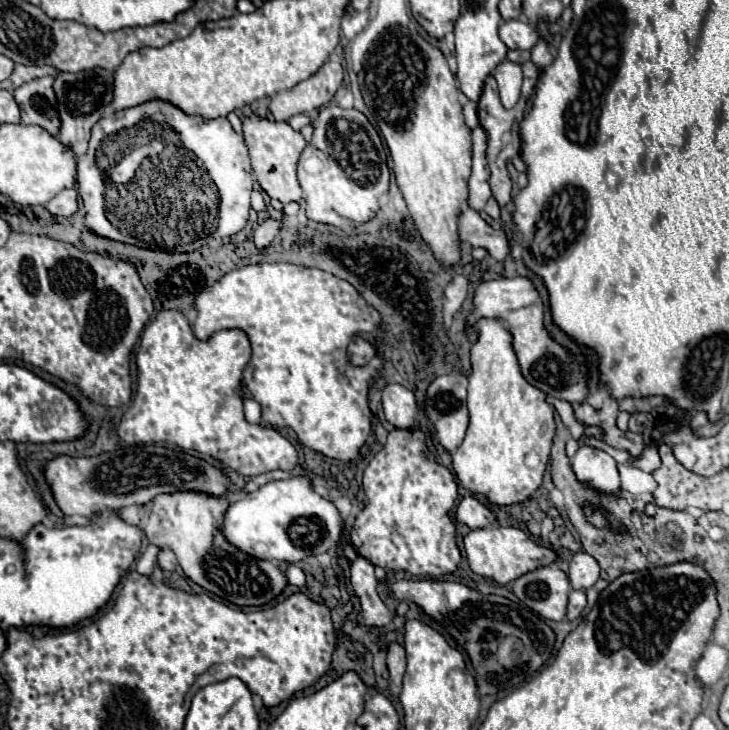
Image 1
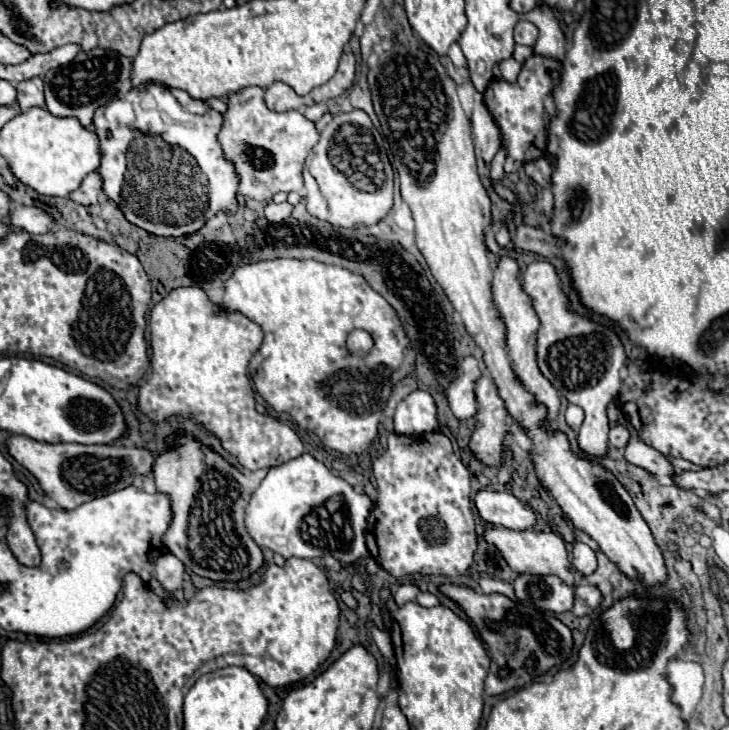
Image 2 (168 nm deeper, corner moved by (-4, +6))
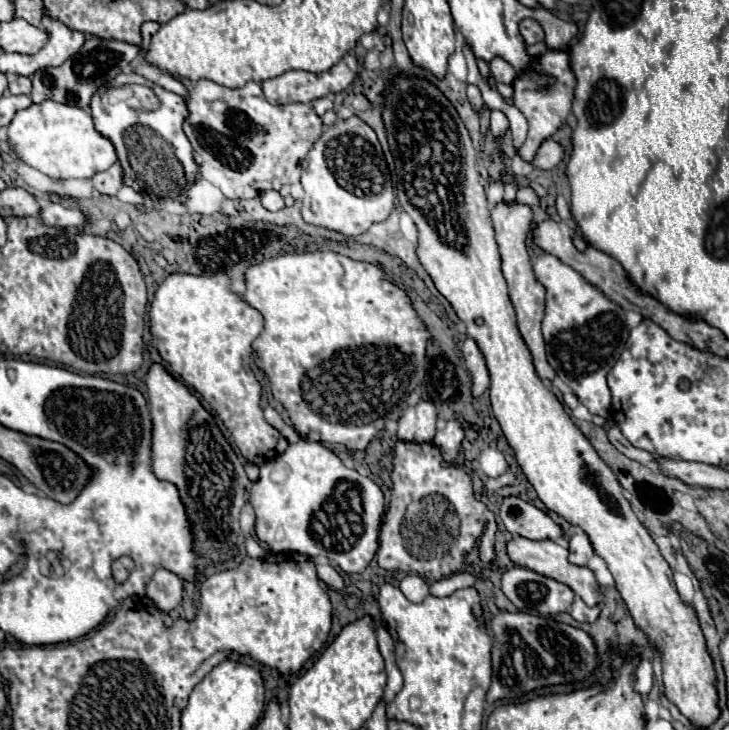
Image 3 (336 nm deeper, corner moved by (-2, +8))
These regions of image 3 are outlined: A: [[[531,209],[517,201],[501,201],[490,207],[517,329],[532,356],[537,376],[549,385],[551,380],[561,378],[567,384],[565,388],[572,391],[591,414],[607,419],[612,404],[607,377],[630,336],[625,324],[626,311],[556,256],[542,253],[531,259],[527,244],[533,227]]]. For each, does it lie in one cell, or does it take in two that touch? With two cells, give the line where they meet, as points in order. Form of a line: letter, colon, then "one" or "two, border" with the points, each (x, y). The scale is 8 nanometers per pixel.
A: two, border (533, 259), (532, 272), (536, 281), (545, 290), (541, 321), (545, 356), (557, 379)

